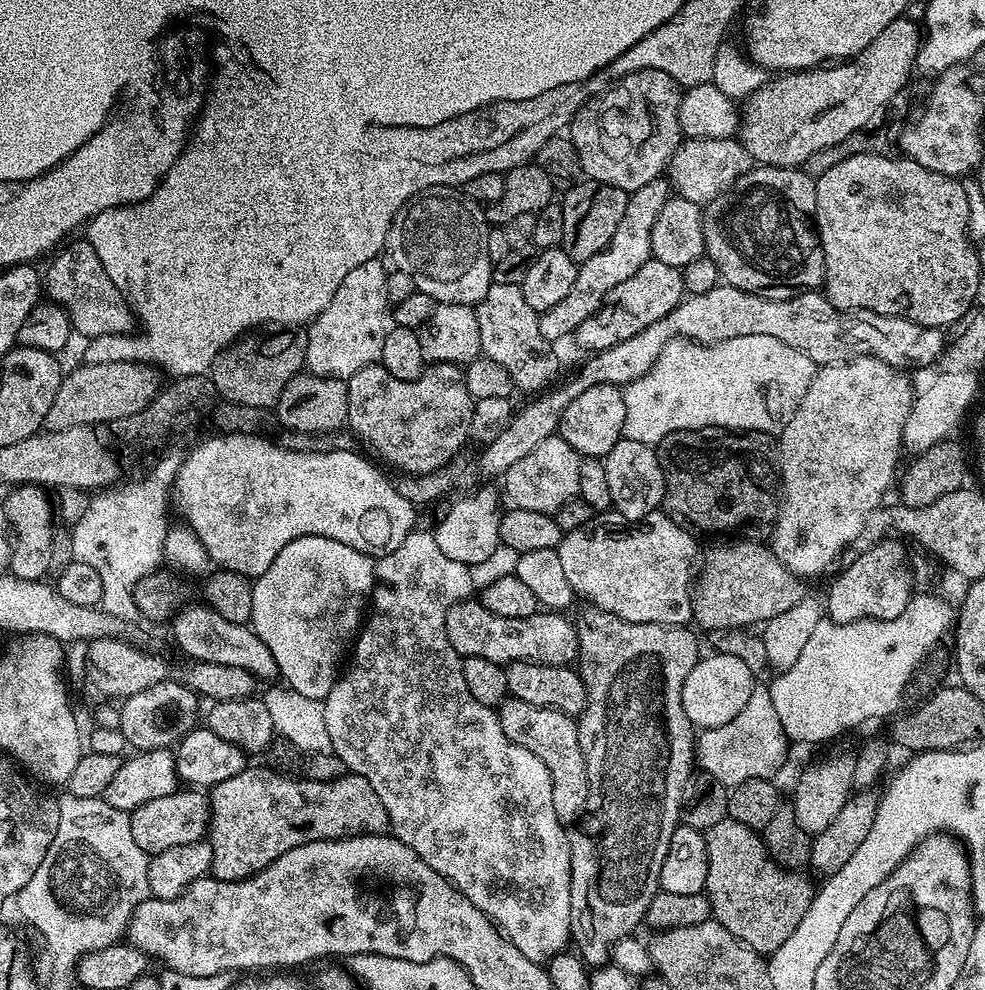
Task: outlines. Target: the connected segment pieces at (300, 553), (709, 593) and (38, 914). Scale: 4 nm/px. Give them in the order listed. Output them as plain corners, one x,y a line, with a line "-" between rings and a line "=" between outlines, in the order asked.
326,536
294,538
294,542
282,546
278,558
270,562
270,570
255,577
250,627
258,638
262,638
262,642
266,642
266,646
270,646
276,671
289,689
321,701
328,697
338,679
340,659
343,656
345,659
346,649
362,627
375,584
376,560
373,557
354,546
348,546
346,542
=
725,543
713,549
708,561
705,564
703,561
694,584
692,614
695,623
702,627
724,632
727,628
748,628
751,624
763,626
770,618
778,618
778,614
804,600
800,596
800,583
784,572
764,549
749,544
732,548
=
65,795
59,801
60,821
54,834
54,842
50,842
50,850
46,850
46,858
42,858
42,866
34,870
34,878
18,890
14,898
16,912
32,924
36,932
44,939
48,952
52,955
52,964
60,972
75,973
77,964
94,950
109,948
112,944
121,943
125,939
128,924
132,921
134,910
141,902
149,899
148,891
148,853
134,842
134,833
130,831
131,815
122,810
114,810
101,797
74,798

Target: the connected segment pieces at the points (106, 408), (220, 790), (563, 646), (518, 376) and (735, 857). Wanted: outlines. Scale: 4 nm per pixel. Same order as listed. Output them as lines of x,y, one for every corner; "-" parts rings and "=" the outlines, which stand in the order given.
96,360
88,363
92,364
84,364
61,379
58,394
54,394
50,410
46,410
45,429
60,431
84,425
101,426
126,415
134,415
151,403
162,388
162,372
155,363
139,360
=
245,766
210,792
206,839
212,847
211,875
217,880
245,880
294,846
346,836
379,836
388,831
386,806
366,778
346,774
334,782
314,782
295,780
272,768
=
479,599
458,600
448,607
446,614
446,638
460,657
478,656
501,666
516,661
568,666
577,659
580,643
576,637
576,625
567,615
556,610
538,610
530,618
502,618
490,614
=
493,281
486,297
476,306
476,317
483,353
507,369
517,389
536,392
550,382
556,372
556,356
550,352
551,343
541,334
539,313
526,302
521,285
513,281
=
726,818
714,826
710,826
704,832
706,842
706,858
708,869
706,870
706,892
708,901
712,907
712,919
717,920
734,938
738,938
744,944
748,944
755,952
771,954
794,934
798,922
802,922
802,914
810,910
810,902
814,895
814,884
806,877
800,876
799,871
785,870
776,863
765,847
761,833
754,828
748,828
742,822

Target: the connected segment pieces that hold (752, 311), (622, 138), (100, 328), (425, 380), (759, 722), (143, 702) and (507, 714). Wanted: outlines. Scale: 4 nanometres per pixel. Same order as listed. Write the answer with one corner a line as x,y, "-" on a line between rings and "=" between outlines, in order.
727,282
714,290
706,290
706,294
685,295
680,305
670,310
670,314
646,326
646,330
634,334
634,338
626,338
626,342
591,353
588,361
569,380
562,381
557,388
549,387
541,391
536,396
537,400
530,401
521,412
519,409
501,433
483,445
481,470
488,476
503,477
504,472
518,462
518,458
526,458
538,442
546,442
546,438
559,429
566,406
570,406
582,390
590,390
590,386
599,384
623,386
634,382
646,374
650,366
654,366
658,354
662,354
664,347
677,338
715,344
717,340
729,340
735,336
766,334
806,353
818,366
834,364
838,360
852,360
855,356
876,356
898,369
908,370
911,364
932,364
940,355
945,355
945,329
922,326
901,316
883,316
863,310
844,312
816,290
785,296
788,296
785,300
771,300
771,295
743,292
=
663,67
656,68
632,72
614,88
606,89
604,97
585,99
570,121
570,139
580,151
583,171
629,193
646,186
646,182
661,179
660,171
669,167
682,141
682,88
670,73
660,69
=
68,244
59,249
60,256
51,257
49,276
46,276
46,292
54,298
55,303
63,304
72,317
72,326
84,338
104,338
117,330
124,330
128,323
133,323
134,316
127,307
126,300
116,283
106,274
102,266
102,258
93,255
89,260
84,256
76,256
76,248
=
443,362
425,367
416,380
403,380
385,368
383,363
363,365
353,376
347,377
348,419
347,423
365,438
388,464
401,468
404,474
425,473
446,466
457,457
472,430
474,397
468,392
464,373
457,365
=
758,686
752,690
750,700
746,702
746,706
737,718
732,719
726,726
703,729
697,735
694,742
694,760
705,775
712,776
729,788
733,788
744,781
749,781
750,778
765,780
775,777
774,774
786,760
788,747
790,747
790,741
785,731
782,730
773,699
770,698
767,687
=
169,678
158,682
154,686
146,686
146,690
138,690
138,694
123,697
120,709
120,727
119,730
125,736
125,742
129,749
136,752
149,752
150,750
158,750
159,748
171,749
179,744
182,737
193,728
197,727
199,718
202,716
202,708
200,712
201,701
198,699
192,689
181,684
179,679
=
513,698
505,700
500,705
498,715
506,738
530,750
530,754
537,756
546,766
546,770
550,770
554,814
558,814
558,822
565,826
575,825
585,813
584,807
588,797
586,758
582,754
578,738
577,721
553,708
531,705

